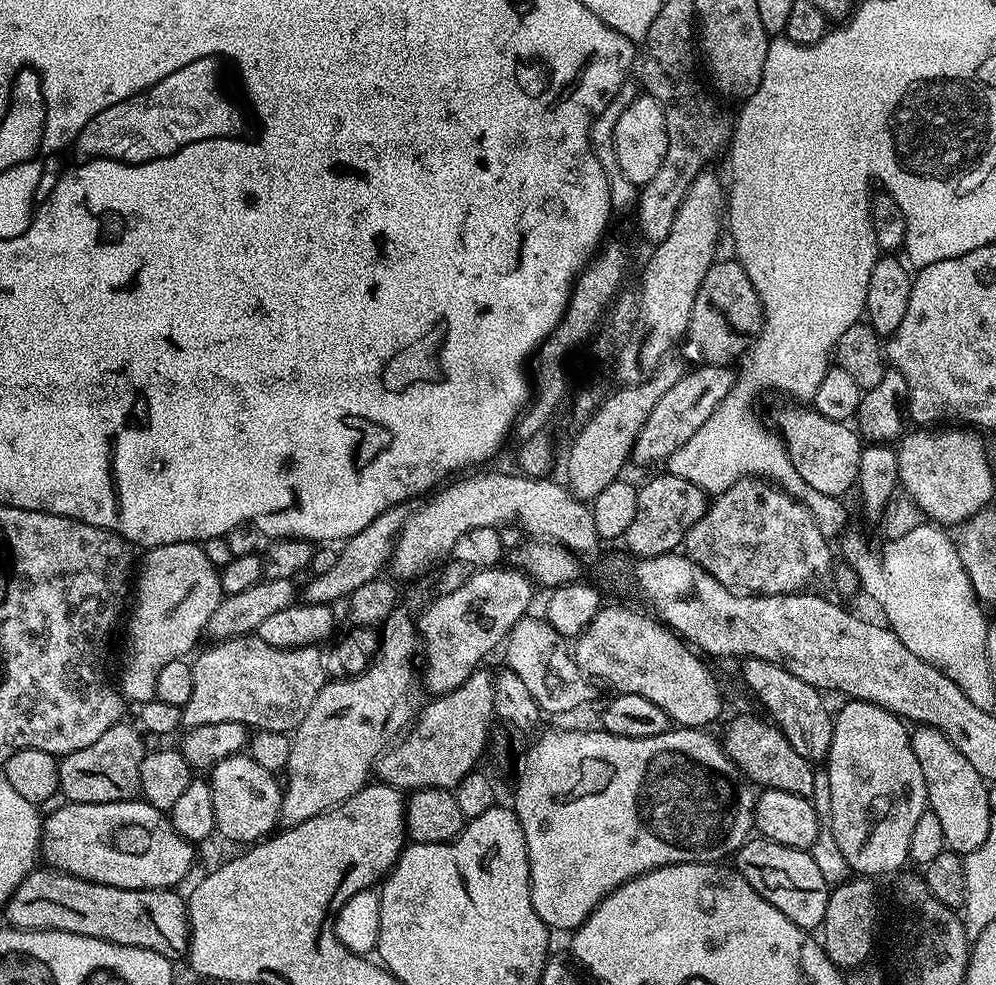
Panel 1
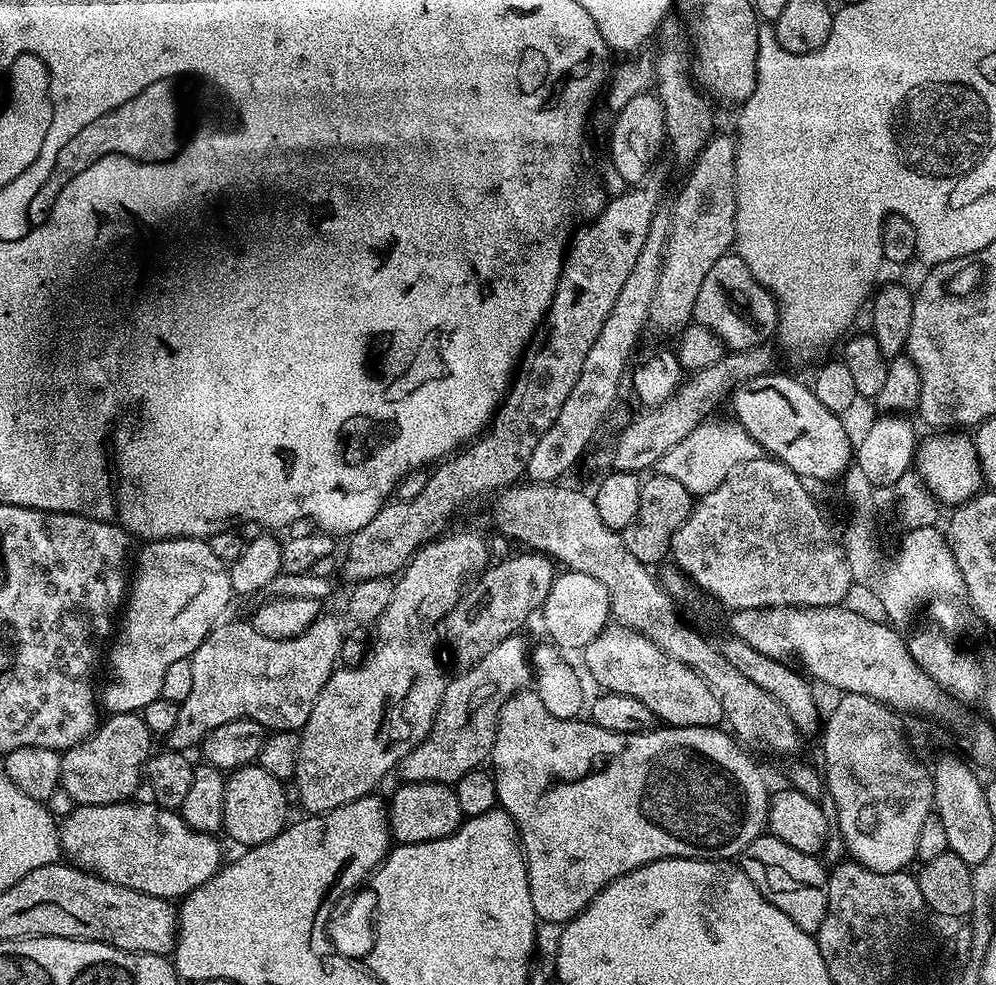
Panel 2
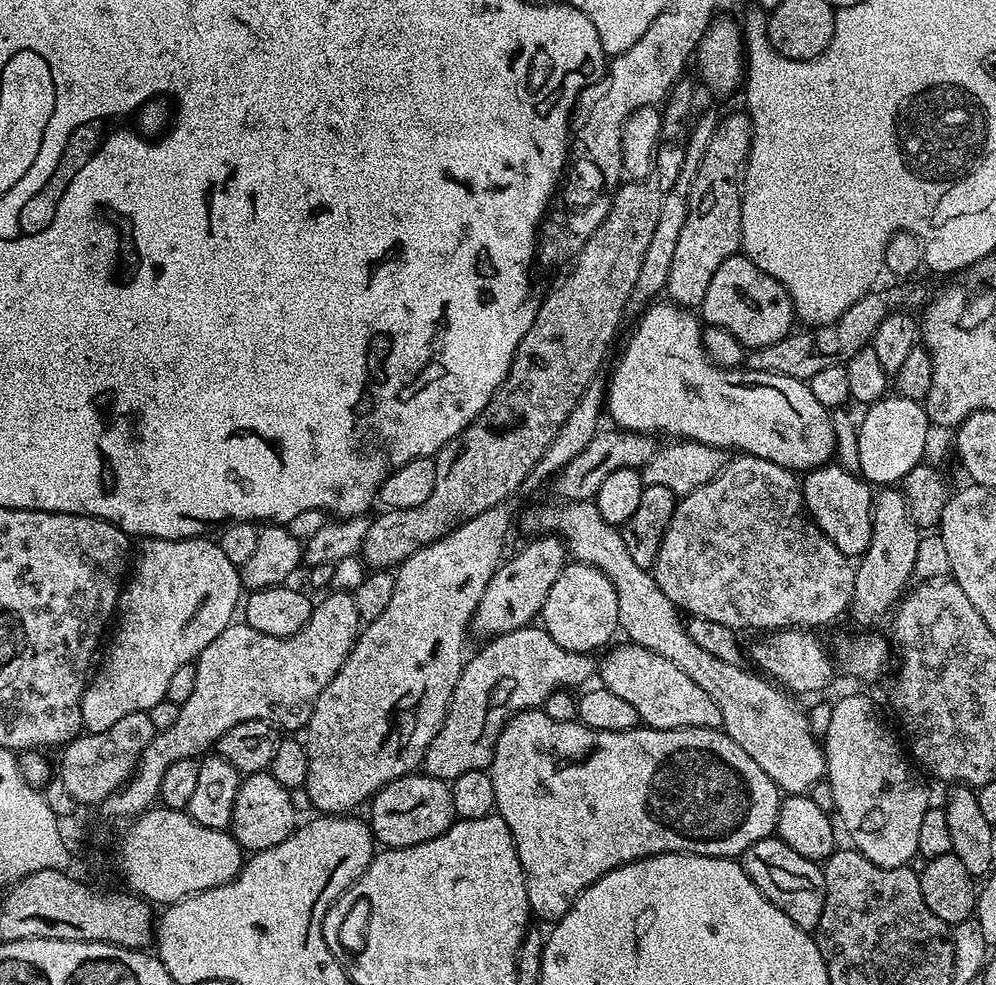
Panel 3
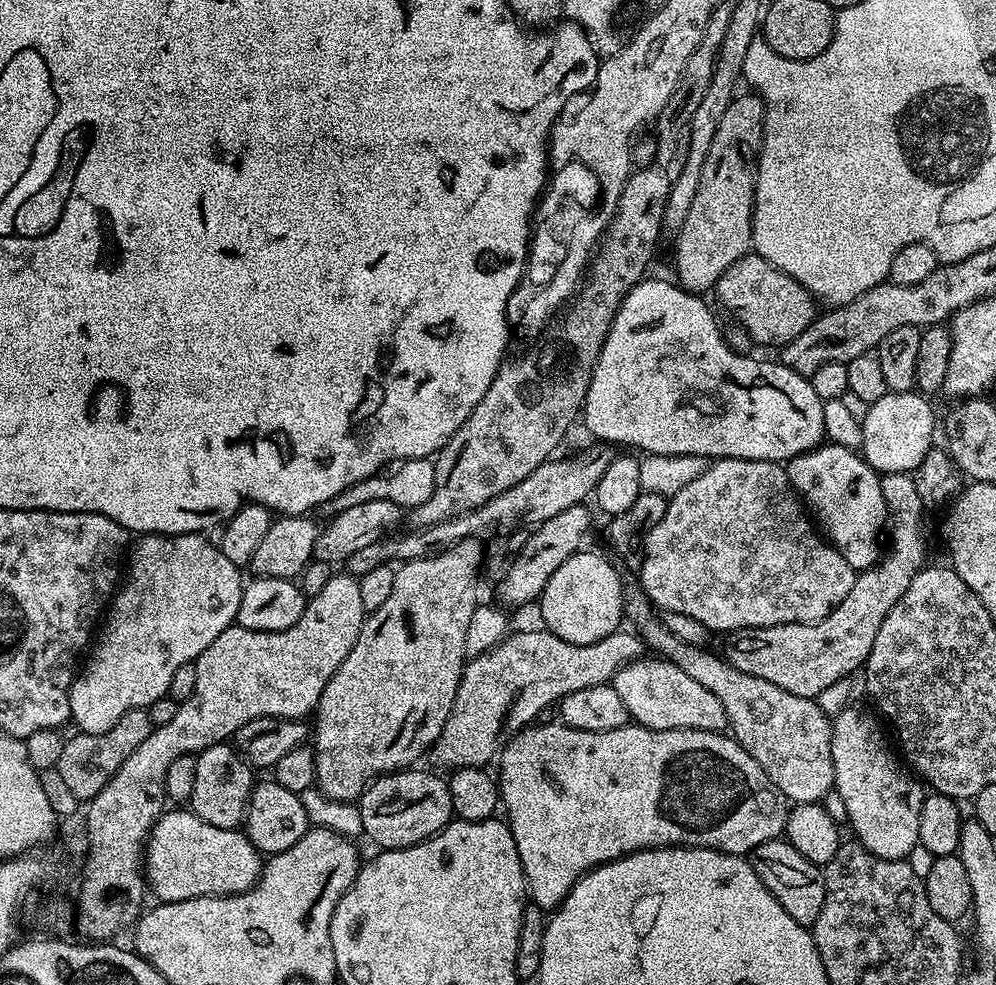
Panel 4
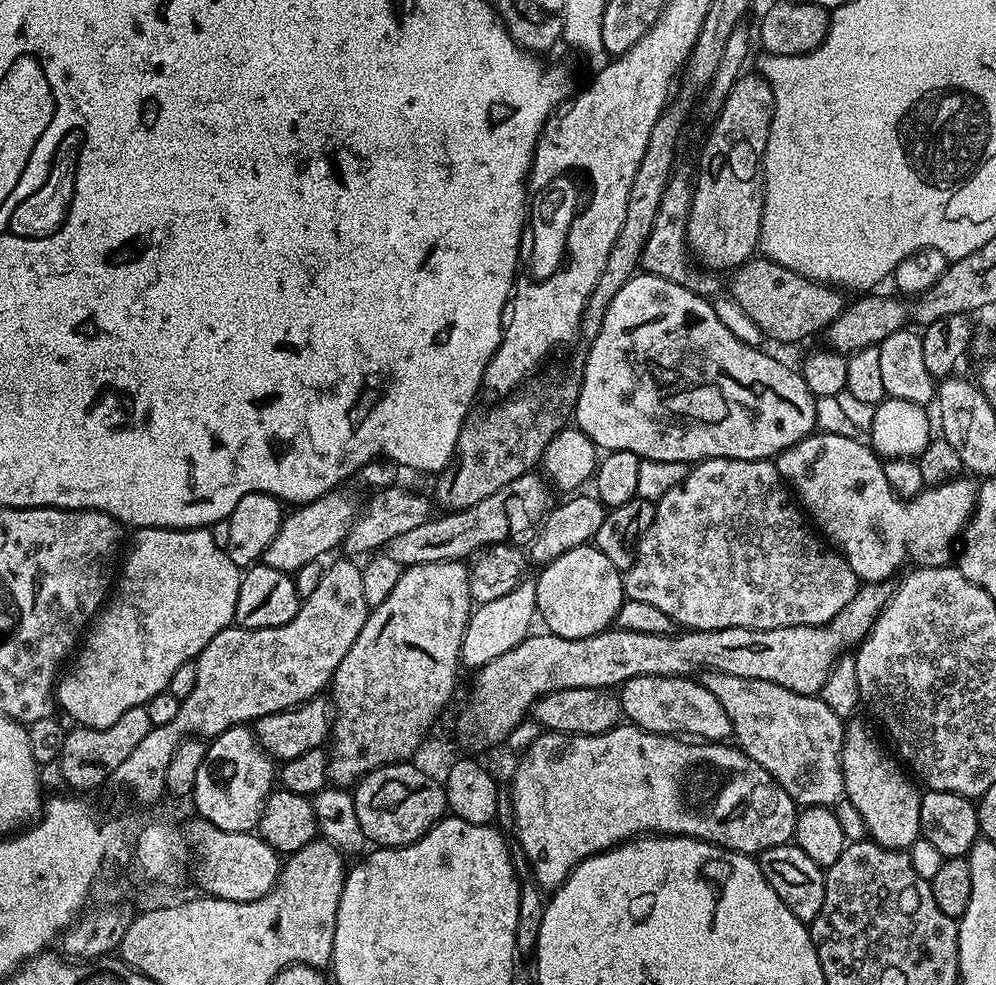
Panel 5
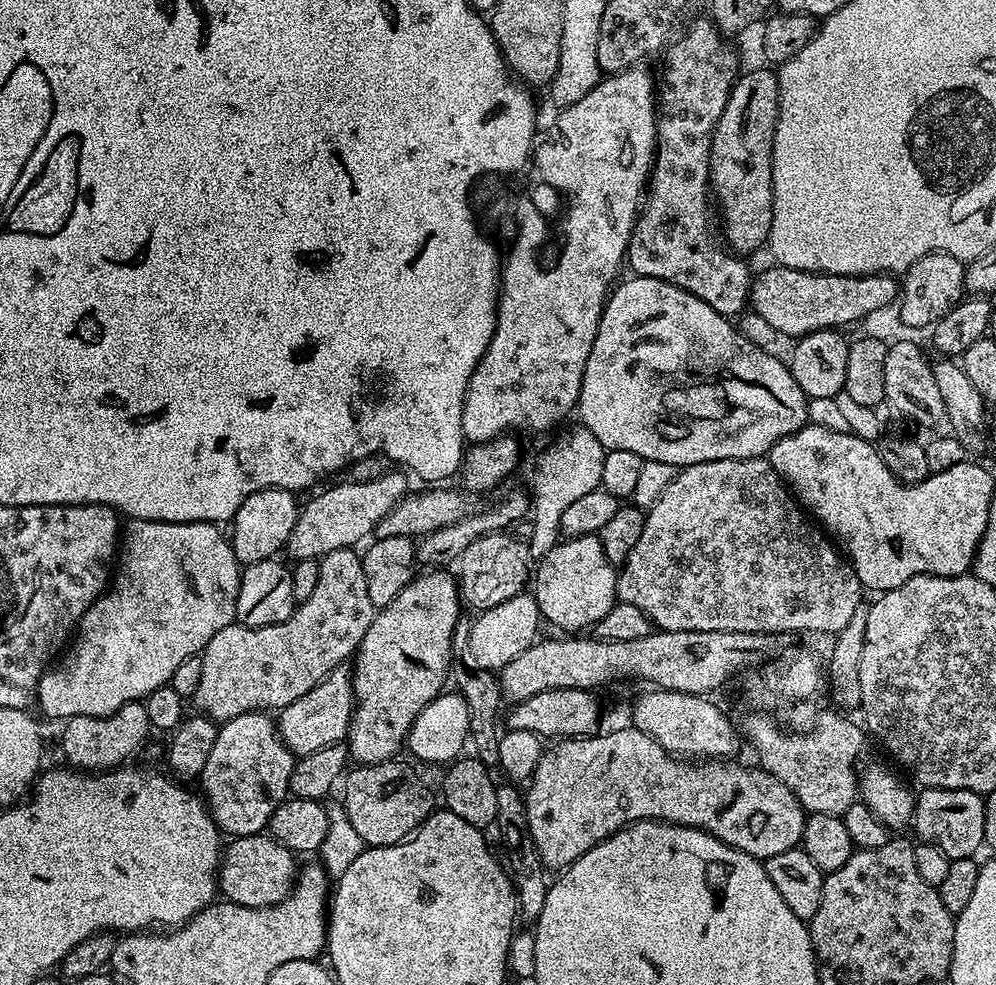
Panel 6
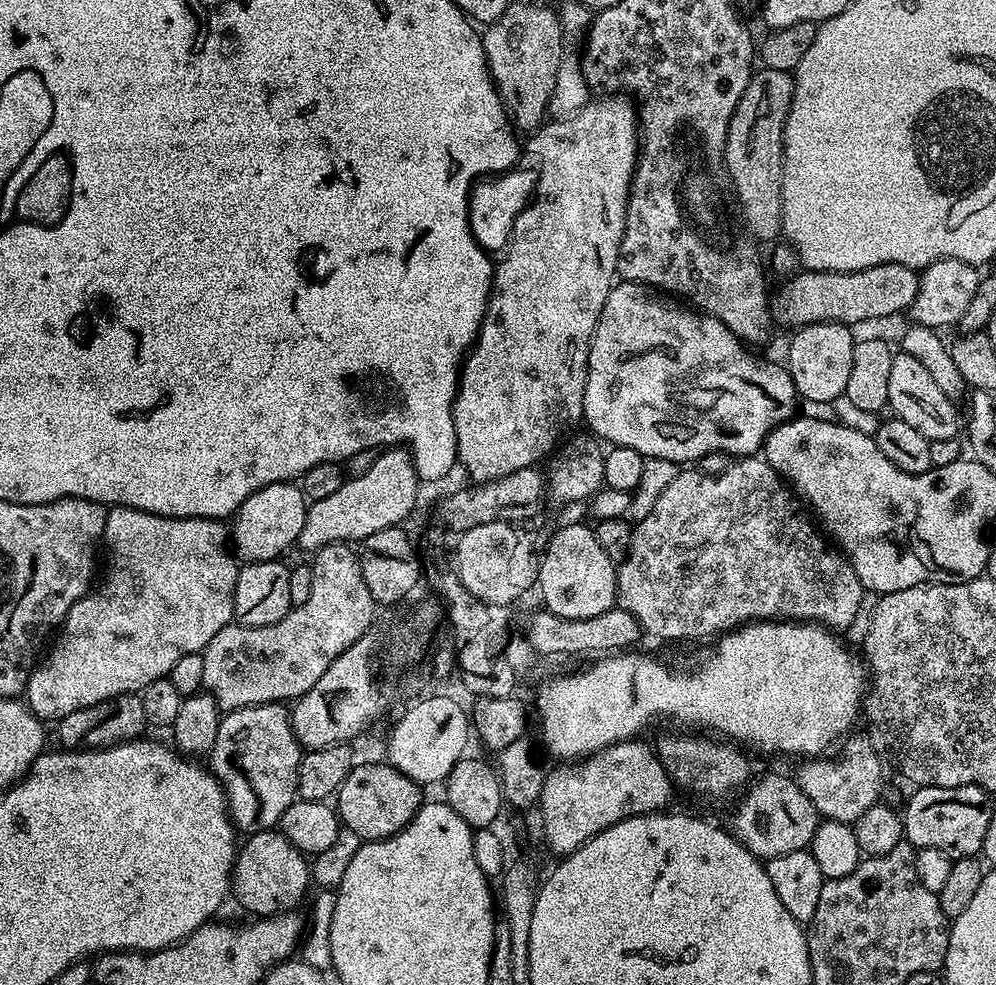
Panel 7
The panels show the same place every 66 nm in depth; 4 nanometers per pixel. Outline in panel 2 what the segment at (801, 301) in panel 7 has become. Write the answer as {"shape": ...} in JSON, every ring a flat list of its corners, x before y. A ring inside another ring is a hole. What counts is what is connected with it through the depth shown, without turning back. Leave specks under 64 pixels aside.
{"shape":[[739,254,718,258,706,273,702,287,698,289,698,302,694,302,695,323,713,332,732,352,750,350,765,343,766,336,760,328,775,333,778,328,778,305,771,292,765,290,750,274,750,266,742,262]]}

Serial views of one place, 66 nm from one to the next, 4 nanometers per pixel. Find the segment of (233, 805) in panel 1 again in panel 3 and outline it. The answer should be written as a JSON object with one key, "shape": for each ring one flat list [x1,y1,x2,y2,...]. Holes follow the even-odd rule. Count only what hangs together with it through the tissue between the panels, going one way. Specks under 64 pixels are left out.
{"shape":[[271,771,250,772,241,779,240,789,234,800,230,831,245,853,251,854,270,850,278,842,286,842,290,834,298,827,296,804,292,801,293,793,283,788,272,777]]}

